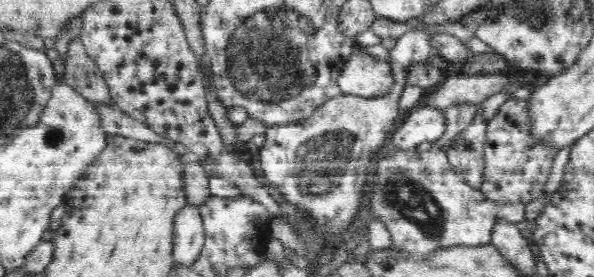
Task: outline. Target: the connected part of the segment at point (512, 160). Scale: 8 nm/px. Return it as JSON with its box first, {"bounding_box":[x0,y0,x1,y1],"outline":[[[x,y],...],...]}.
{"bounding_box":[479,98,555,205],"outline":[[[510,98],[488,122],[483,182],[479,189],[487,201],[500,205],[526,205],[532,201],[538,204],[555,155],[551,154],[551,149],[547,150],[547,145],[531,146],[531,137],[527,137],[527,100]]]}

